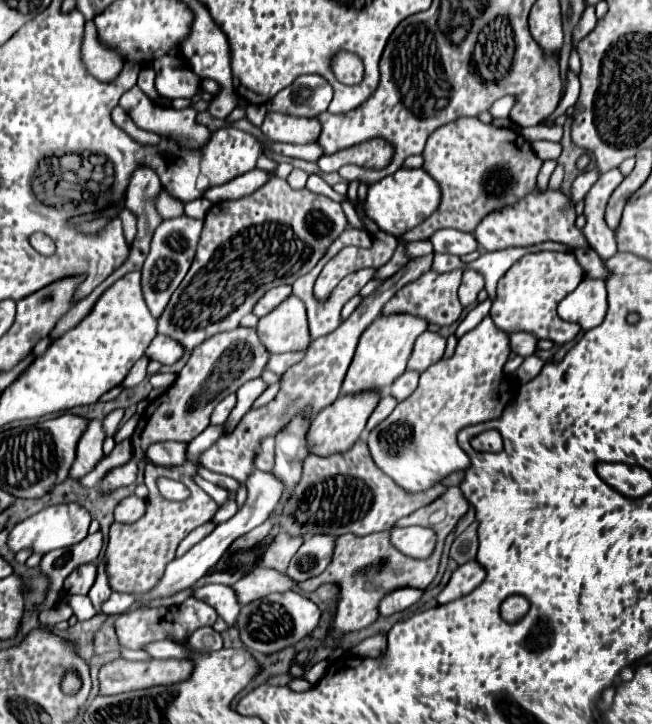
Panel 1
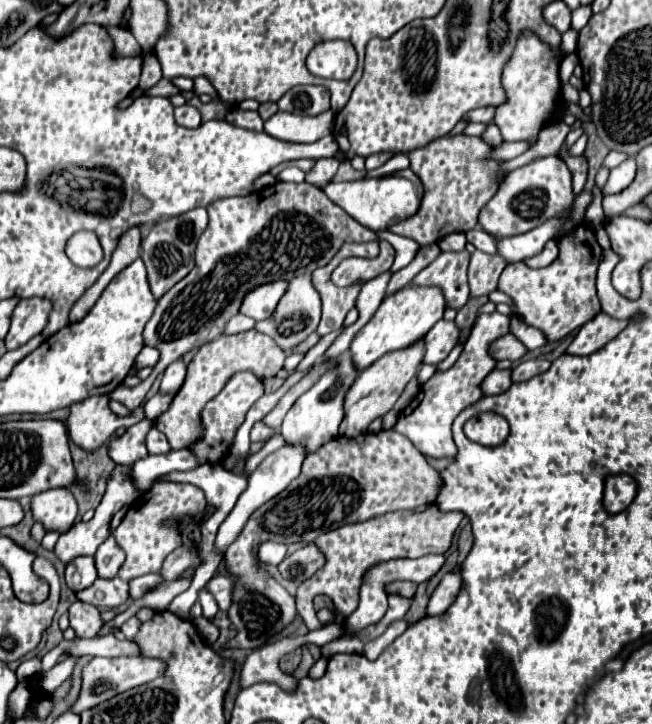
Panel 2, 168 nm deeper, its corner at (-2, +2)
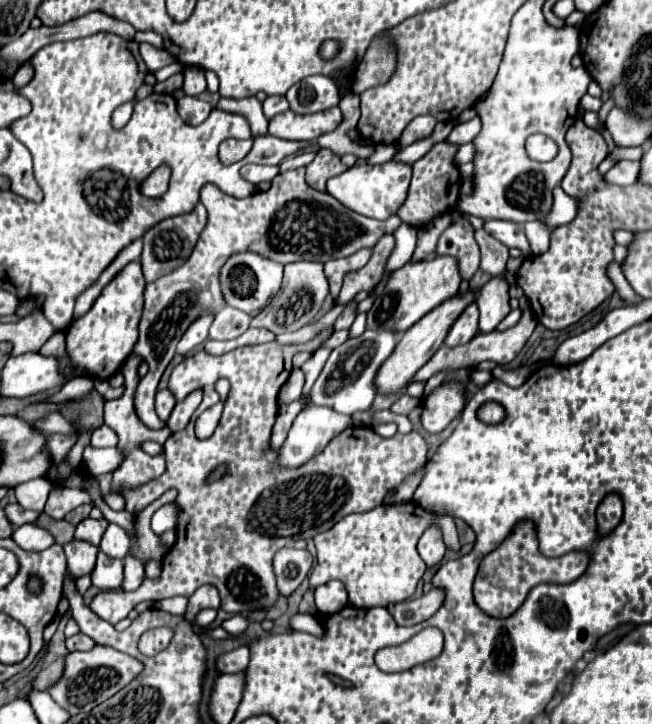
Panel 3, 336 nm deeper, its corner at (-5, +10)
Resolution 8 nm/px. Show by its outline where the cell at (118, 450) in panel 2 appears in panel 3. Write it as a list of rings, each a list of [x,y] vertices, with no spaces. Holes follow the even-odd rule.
[[[101,426],[93,432],[91,444],[95,448],[113,448],[113,446],[117,446],[117,434],[109,426]]]

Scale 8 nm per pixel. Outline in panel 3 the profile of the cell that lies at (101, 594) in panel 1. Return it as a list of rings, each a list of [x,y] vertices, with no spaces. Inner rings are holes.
[[[109,524],[109,528],[103,534],[103,540],[99,544],[99,550],[111,558],[121,558],[129,554],[129,546],[131,546],[131,538],[129,534],[117,526],[117,524]]]

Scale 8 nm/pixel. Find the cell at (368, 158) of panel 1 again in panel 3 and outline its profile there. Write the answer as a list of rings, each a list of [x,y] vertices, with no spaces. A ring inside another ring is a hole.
[[[321,148],[317,152],[315,160],[305,170],[307,170],[307,184],[311,188],[323,192],[327,180],[333,178],[333,176],[337,176],[337,174],[341,174],[341,172],[345,172],[347,166],[329,148]]]

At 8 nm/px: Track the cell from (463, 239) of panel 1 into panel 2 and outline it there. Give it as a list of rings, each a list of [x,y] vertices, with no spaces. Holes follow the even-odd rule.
[[[478,228],[470,230],[470,232],[466,234],[466,238],[468,238],[468,242],[472,242],[472,244],[474,244],[478,250],[482,250],[482,252],[488,252],[488,254],[496,254],[496,252],[498,252],[496,238],[490,236],[488,232],[484,232],[482,228],[480,228],[480,230],[478,230]]]

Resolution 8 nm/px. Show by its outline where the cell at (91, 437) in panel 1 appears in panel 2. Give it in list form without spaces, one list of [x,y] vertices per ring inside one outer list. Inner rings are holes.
[[[90,396],[78,404],[70,406],[68,432],[70,438],[84,450],[100,448],[118,428],[142,422],[146,418],[144,408],[138,406],[128,416],[116,416],[108,408],[108,396]]]

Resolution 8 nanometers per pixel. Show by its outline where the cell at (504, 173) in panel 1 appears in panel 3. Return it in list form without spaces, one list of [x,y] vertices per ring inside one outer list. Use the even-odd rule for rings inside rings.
[[[443,140],[441,144],[433,144],[433,148],[427,152],[427,156],[419,158],[413,164],[413,180],[409,188],[409,196],[405,204],[399,208],[397,216],[403,224],[409,224],[413,228],[427,226],[433,218],[451,212],[457,206],[459,190],[461,190],[461,174],[455,164],[455,154],[459,150],[459,144],[451,144]]]

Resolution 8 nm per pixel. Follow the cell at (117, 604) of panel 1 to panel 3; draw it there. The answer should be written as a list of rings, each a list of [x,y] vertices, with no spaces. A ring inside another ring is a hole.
[[[99,552],[95,570],[91,572],[91,582],[99,590],[119,590],[123,586],[123,560],[113,560]]]

